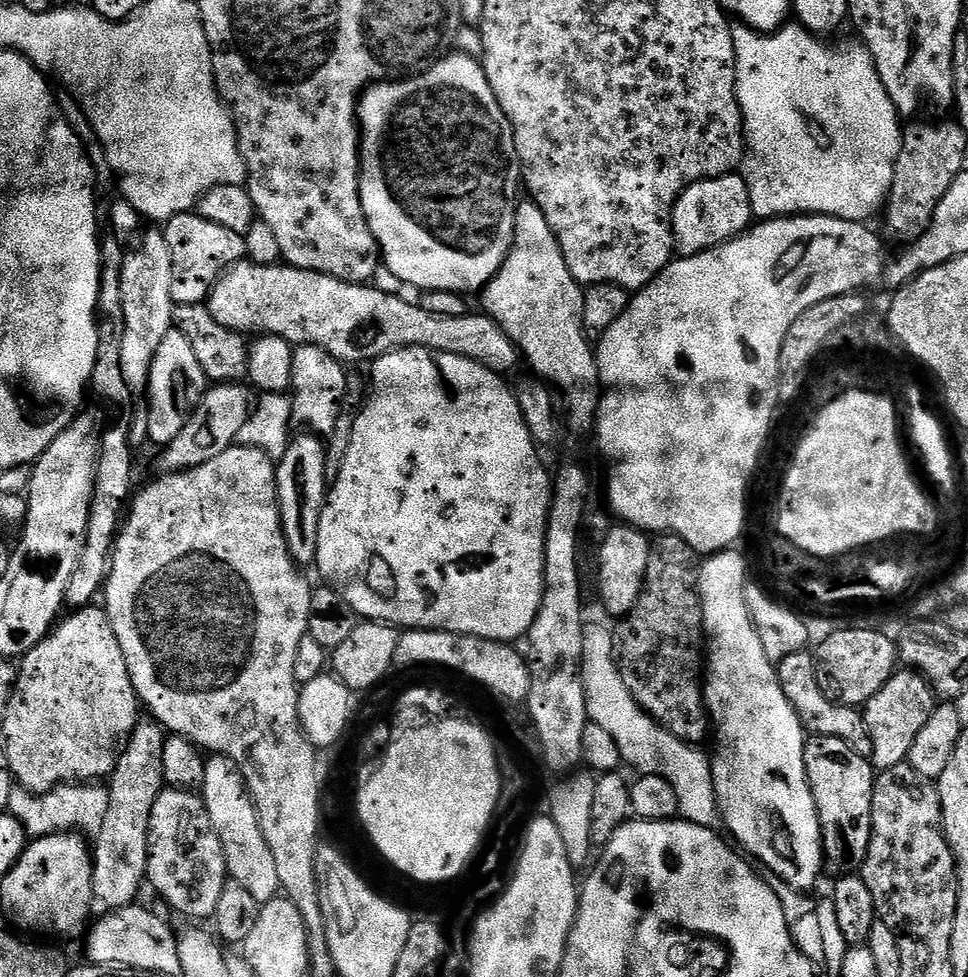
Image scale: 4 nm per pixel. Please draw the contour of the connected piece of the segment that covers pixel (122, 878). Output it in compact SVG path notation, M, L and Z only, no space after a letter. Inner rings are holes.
M155 722L144 723L137 723L106 784L110 807L106 809L102 830L94 836L92 912L97 917L137 903L136 895L148 878L150 810L154 810L158 794L166 787L162 760L166 732Z

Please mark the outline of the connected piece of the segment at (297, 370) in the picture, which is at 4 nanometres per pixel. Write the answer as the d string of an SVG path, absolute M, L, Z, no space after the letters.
M301 344L292 354L292 423L321 438L331 436L334 422L345 411L344 396L348 392L349 369L317 344Z

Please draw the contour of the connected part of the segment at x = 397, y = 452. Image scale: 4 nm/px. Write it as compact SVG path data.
M400 348L396 352L387 352L371 365L372 388L367 393L366 399L359 409L354 422L354 434L350 438L350 450L346 454L346 462L338 474L336 480L331 481L330 491L318 522L318 550L314 563L315 570L320 571L320 576L327 587L332 588L356 611L357 617L368 622L383 622L391 624L400 630L415 630L417 628L433 628L435 632L457 632L463 636L477 636L483 640L499 640L501 642L516 642L519 638L527 637L530 626L542 606L542 594L544 593L544 547L546 546L546 530L548 529L548 511L552 505L552 482L550 472L544 469L540 461L541 449L533 440L526 422L522 418L522 410L518 410L516 393L511 387L504 385L505 377L499 372L492 372L486 366L474 362L470 358L462 358L458 354L446 354L445 352L431 352L428 348Z

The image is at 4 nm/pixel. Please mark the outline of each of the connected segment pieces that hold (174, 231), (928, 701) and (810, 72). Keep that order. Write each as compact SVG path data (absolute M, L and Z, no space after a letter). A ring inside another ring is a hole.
M195 211L183 212L170 218L163 225L162 231L166 238L166 246L170 246L172 259L170 294L173 305L204 304L221 276L248 255L243 235L207 221Z
M898 670L890 682L886 682L886 686L862 708L872 738L870 759L873 765L880 770L896 770L892 768L900 763L903 765L916 745L916 739L935 716L937 707L938 693L927 676L915 670Z
M737 23L732 29L734 50L736 51L736 97L740 102L740 112L744 115L744 130L746 133L746 163L742 168L744 181L748 184L752 207L764 218L779 218L782 216L837 216L843 220L857 222L871 221L876 211L883 209L892 194L892 183L896 174L896 160L900 157L902 143L901 113L896 106L882 78L878 74L876 64L868 53L868 48L859 39L844 40L837 48L823 44L819 35L813 34L803 26L784 26L780 31L771 34L756 32L747 24Z

